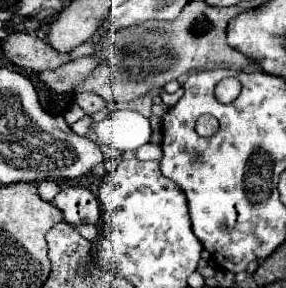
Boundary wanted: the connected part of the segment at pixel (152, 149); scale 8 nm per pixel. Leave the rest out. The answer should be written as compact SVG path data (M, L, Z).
M147 142L141 148L137 148L137 158L139 160L161 160L161 156L163 156L163 152L161 152L159 144Z

